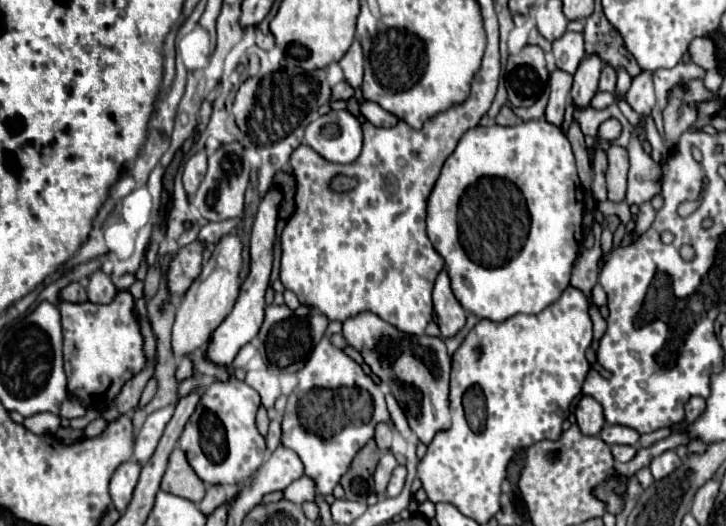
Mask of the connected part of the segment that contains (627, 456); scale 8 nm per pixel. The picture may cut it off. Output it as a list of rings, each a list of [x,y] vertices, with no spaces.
[[[613,445],[611,451],[613,451],[613,457],[615,457],[617,463],[627,463],[627,461],[631,461],[631,459],[635,457],[635,453],[637,453],[637,449],[631,447],[631,445]]]

